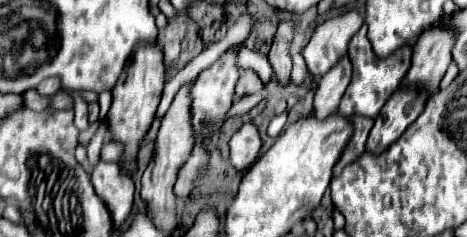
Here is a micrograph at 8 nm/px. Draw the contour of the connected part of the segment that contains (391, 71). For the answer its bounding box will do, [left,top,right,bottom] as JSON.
[339,24,411,118]

